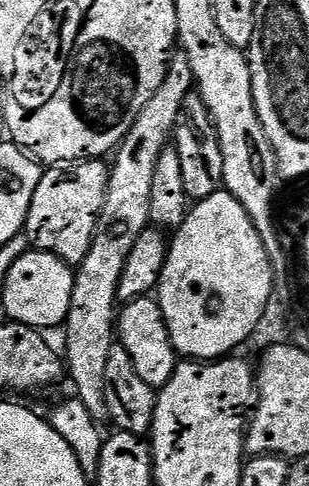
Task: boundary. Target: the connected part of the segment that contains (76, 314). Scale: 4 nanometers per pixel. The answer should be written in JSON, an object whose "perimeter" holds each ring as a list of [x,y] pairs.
{"perimeter":[[[183,54],[170,55],[163,86],[159,86],[159,90],[151,94],[151,102],[147,102],[147,106],[139,110],[139,118],[135,118],[131,130],[112,157],[109,185],[97,219],[95,238],[91,242],[91,250],[87,250],[87,258],[83,258],[83,262],[75,268],[71,310],[63,325],[63,364],[67,369],[67,376],[73,379],[73,384],[77,387],[76,399],[87,406],[91,418],[98,422],[109,420],[107,358],[111,358],[115,343],[115,313],[119,308],[117,291],[120,278],[135,242],[145,228],[150,227],[151,182],[155,179],[155,166],[159,163],[159,154],[170,147],[177,119],[183,110],[183,102],[194,88],[191,62]]]}

